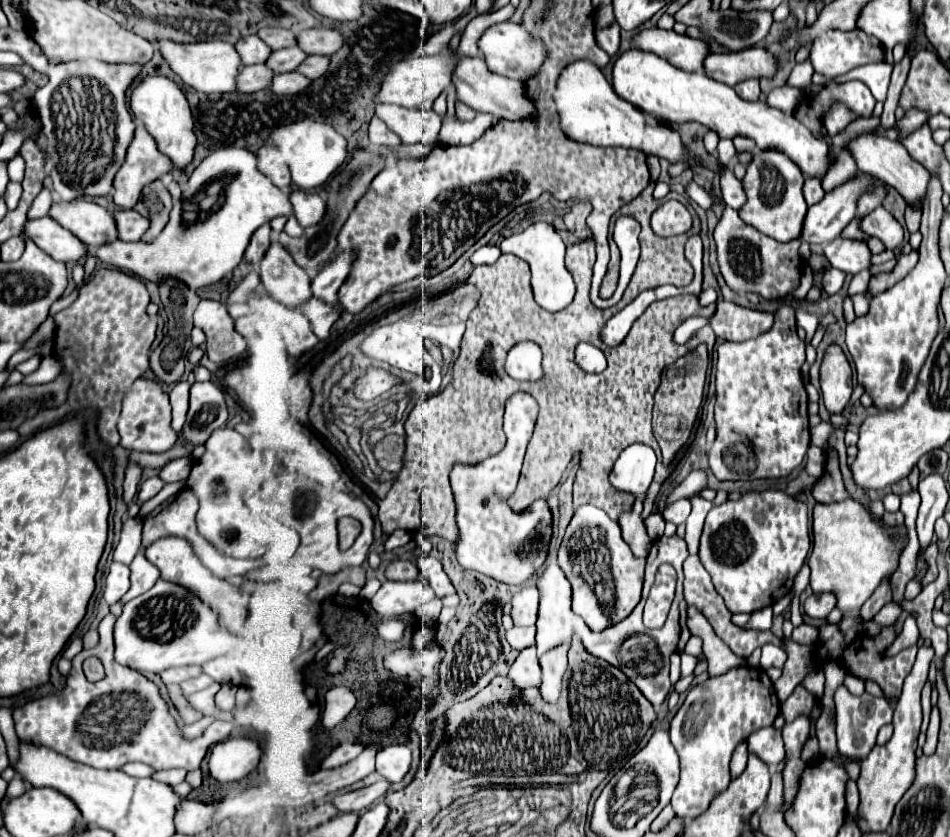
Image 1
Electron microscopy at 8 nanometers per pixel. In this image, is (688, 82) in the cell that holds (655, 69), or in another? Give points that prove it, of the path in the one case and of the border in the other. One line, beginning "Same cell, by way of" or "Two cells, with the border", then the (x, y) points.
Same cell, by way of (671, 79)

